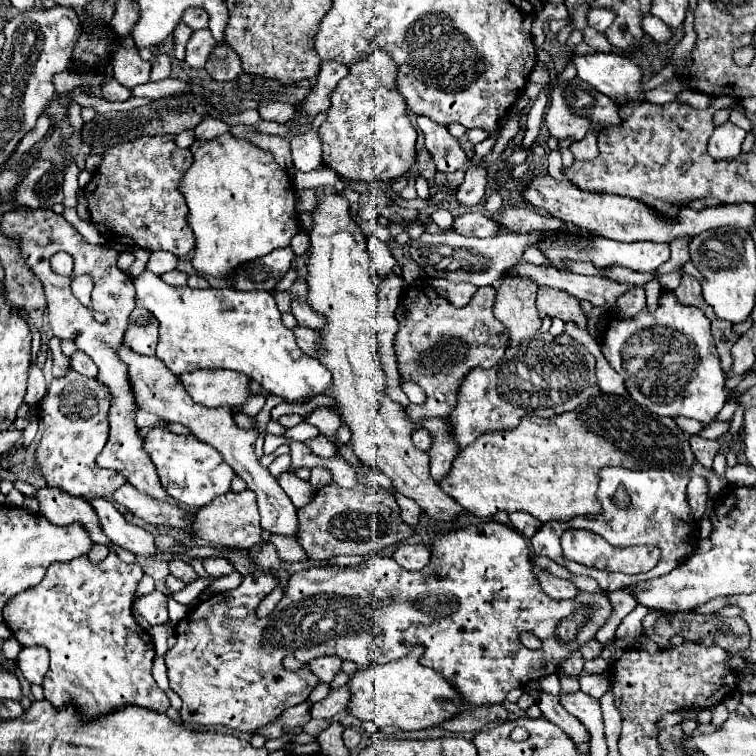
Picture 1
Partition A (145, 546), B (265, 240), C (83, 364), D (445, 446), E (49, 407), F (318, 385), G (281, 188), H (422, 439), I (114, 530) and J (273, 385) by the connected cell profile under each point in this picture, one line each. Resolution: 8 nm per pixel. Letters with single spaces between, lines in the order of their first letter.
A I
B G
C
D
E
F J
H

